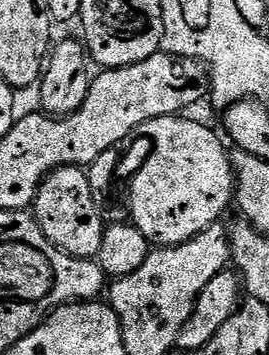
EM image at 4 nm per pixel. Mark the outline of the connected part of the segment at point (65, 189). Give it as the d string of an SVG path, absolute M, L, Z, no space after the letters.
M56 168L50 172L39 187L33 205L35 221L41 226L45 238L78 260L98 257L103 250L105 223L99 212L102 212L101 206L95 201L91 177L81 168Z

